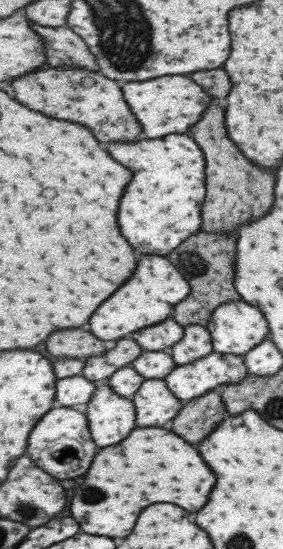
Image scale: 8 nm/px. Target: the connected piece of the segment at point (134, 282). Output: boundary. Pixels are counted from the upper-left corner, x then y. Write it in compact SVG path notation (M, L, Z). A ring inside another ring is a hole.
M143 255L137 263L135 275L115 291L93 315L89 321L91 333L103 341L119 341L129 337L140 328L163 323L173 316L174 307L191 293L191 284L167 257L147 257Z

